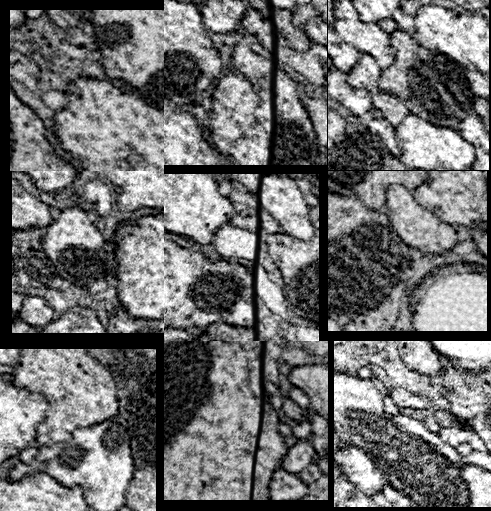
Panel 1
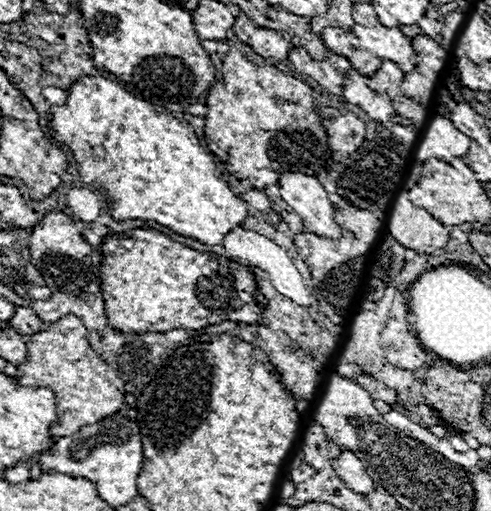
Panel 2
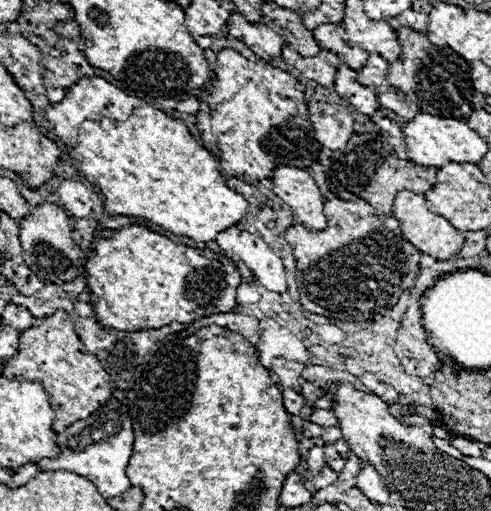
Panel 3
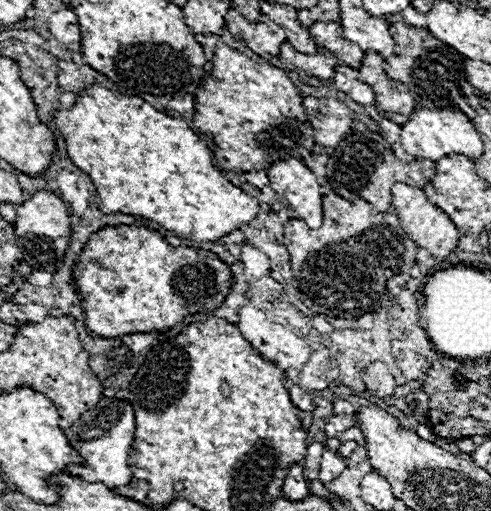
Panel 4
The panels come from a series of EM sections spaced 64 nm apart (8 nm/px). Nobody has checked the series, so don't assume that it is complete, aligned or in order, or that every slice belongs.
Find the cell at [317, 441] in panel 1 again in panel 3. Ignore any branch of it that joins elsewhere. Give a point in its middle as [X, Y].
[337, 454]

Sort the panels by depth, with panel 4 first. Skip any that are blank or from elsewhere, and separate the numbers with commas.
4, 3, 2, 1

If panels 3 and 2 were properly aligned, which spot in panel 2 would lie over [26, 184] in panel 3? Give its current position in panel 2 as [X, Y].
[32, 187]

